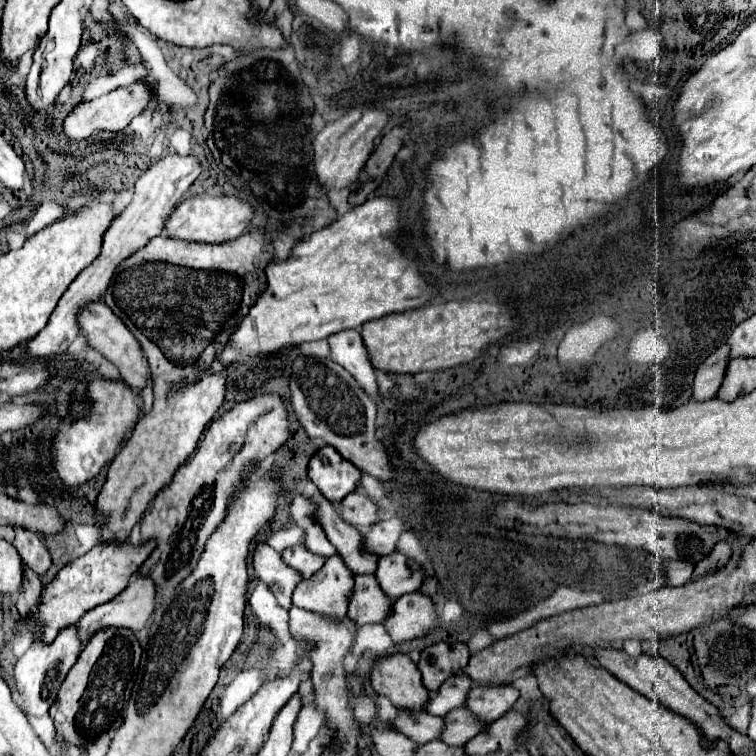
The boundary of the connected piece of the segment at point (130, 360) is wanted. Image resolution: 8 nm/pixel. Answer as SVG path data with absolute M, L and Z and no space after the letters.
M94 303L94 307L86 307L82 315L78 315L78 327L82 327L82 335L90 343L92 349L96 349L100 355L104 355L110 363L116 365L120 371L120 377L132 387L132 389L142 389L146 385L146 373L148 373L148 363L142 357L142 349L134 335L124 327L124 323L110 311L110 307L102 303Z

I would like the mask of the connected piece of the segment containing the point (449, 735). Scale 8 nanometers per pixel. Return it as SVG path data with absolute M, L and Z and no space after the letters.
M462 707L446 713L442 719L444 719L446 727L440 735L440 741L446 745L452 745L452 747L462 747L468 739L472 739L476 733L480 733L486 727L486 723L478 723L470 715L470 711L462 709Z

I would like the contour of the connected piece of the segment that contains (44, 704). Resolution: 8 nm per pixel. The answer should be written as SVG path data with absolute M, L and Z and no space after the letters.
M66 627L58 633L58 637L50 643L50 645L42 645L40 641L32 643L32 647L16 661L14 667L14 681L16 681L16 691L22 697L22 705L20 709L28 715L28 717L42 717L44 713L48 713L50 705L56 699L56 693L62 685L62 681L66 679L68 671L72 669L72 665L76 663L78 655L82 651L82 643L78 641L76 635L76 627Z

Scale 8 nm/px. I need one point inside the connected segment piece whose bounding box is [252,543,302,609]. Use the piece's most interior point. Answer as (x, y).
(268, 566)

